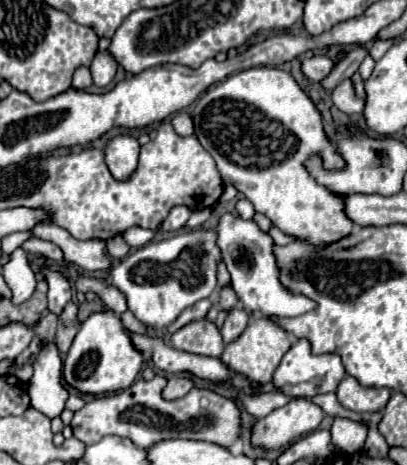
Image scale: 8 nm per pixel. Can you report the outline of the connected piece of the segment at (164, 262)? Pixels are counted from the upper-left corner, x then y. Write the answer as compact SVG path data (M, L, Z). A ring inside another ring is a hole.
M193 230L193 232L185 232L185 234L177 234L173 238L167 238L163 242L151 242L139 250L135 250L135 254L129 254L127 258L123 258L119 262L119 266L113 268L111 272L111 282L127 296L127 304L129 310L147 326L151 328L163 328L169 326L187 306L193 306L197 300L209 298L217 284L217 270L219 270L219 262L221 262L221 252L219 252L219 244L215 244L215 230ZM155 264L161 264L165 270L155 270Z

